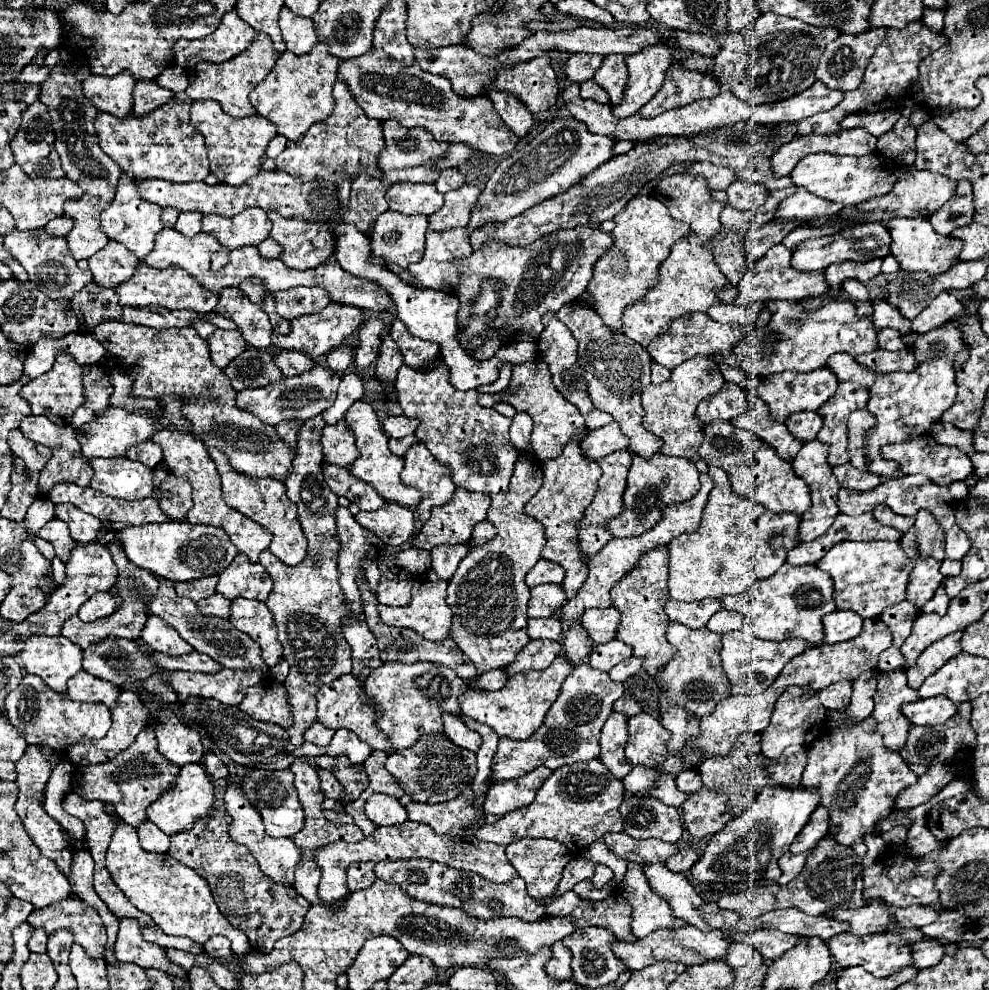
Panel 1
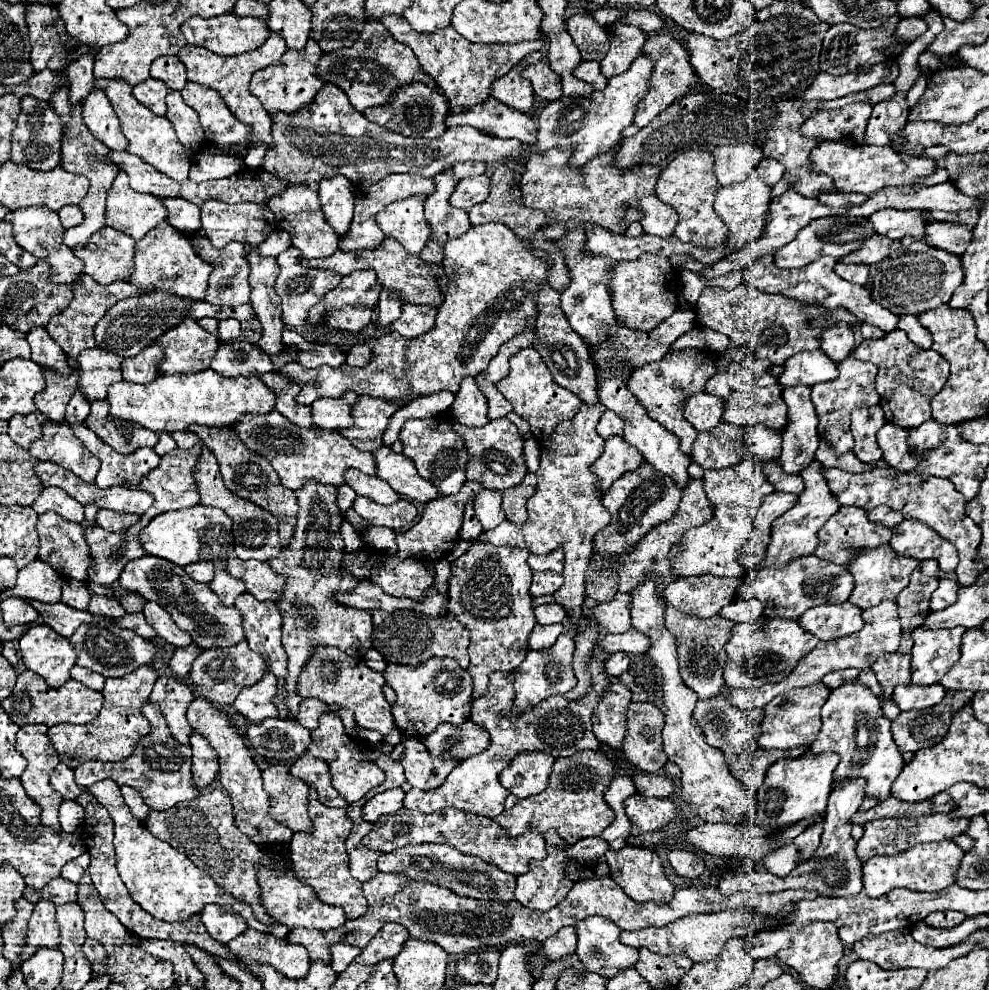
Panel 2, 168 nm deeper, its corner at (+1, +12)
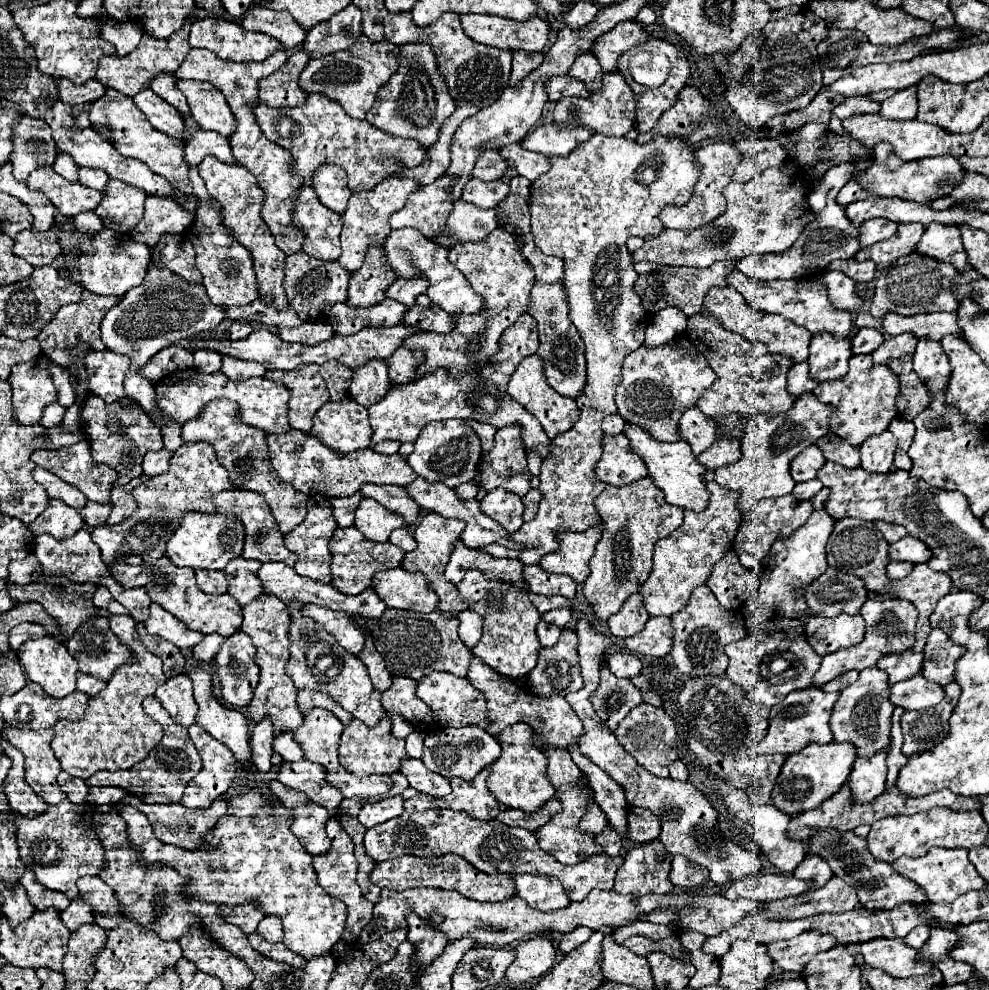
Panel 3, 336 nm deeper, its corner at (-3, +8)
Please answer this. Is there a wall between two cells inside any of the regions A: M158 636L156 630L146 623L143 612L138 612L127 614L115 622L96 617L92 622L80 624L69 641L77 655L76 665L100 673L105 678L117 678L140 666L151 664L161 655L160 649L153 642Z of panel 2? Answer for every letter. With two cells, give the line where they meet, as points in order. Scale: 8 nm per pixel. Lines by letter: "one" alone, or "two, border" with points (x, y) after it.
A: two, border (114, 623), (120, 627), (131, 629), (145, 639), (152, 641)

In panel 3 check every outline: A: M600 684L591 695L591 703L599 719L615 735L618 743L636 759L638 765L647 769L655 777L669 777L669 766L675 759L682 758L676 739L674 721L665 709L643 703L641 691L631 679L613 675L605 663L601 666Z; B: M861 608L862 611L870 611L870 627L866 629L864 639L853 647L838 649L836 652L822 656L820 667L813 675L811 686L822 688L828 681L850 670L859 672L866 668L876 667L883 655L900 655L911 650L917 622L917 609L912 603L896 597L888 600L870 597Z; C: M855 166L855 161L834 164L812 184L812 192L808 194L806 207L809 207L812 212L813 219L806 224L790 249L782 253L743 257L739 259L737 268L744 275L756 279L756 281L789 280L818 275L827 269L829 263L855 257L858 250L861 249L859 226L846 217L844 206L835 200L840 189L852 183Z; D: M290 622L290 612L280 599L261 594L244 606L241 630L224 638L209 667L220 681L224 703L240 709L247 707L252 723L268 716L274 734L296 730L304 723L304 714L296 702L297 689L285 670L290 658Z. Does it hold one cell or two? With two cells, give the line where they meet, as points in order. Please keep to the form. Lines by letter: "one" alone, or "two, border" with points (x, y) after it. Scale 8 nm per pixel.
A: two, border (642, 703), (637, 704), (623, 718), (613, 734)
B: one
C: one
D: two, border (241, 630), (251, 640), (258, 668), (258, 682), (247, 707)

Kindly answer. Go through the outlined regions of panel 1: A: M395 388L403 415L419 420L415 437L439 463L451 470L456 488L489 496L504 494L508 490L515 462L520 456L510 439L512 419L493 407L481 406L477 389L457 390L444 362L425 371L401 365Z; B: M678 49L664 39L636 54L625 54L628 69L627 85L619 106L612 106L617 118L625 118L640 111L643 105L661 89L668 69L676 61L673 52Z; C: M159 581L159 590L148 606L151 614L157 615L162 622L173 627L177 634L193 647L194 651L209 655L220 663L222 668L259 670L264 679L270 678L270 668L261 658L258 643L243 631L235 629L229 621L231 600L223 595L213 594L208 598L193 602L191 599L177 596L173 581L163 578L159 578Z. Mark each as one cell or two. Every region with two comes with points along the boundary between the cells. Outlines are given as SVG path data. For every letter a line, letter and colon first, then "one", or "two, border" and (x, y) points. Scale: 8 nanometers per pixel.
A: one
B: one
C: two, border (196, 602), (196, 608), (202, 614), (222, 617), (228, 620)

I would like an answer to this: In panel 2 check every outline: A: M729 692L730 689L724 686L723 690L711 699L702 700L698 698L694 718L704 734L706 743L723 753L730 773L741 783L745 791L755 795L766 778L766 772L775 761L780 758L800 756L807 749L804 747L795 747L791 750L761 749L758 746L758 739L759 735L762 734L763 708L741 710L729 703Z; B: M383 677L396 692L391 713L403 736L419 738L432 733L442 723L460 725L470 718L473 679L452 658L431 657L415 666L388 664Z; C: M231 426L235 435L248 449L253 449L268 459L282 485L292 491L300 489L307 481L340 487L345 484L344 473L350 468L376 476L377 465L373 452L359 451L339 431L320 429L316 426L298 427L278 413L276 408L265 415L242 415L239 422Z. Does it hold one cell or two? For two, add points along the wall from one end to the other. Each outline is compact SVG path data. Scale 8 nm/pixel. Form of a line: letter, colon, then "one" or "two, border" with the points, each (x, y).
A: one
B: one
C: one

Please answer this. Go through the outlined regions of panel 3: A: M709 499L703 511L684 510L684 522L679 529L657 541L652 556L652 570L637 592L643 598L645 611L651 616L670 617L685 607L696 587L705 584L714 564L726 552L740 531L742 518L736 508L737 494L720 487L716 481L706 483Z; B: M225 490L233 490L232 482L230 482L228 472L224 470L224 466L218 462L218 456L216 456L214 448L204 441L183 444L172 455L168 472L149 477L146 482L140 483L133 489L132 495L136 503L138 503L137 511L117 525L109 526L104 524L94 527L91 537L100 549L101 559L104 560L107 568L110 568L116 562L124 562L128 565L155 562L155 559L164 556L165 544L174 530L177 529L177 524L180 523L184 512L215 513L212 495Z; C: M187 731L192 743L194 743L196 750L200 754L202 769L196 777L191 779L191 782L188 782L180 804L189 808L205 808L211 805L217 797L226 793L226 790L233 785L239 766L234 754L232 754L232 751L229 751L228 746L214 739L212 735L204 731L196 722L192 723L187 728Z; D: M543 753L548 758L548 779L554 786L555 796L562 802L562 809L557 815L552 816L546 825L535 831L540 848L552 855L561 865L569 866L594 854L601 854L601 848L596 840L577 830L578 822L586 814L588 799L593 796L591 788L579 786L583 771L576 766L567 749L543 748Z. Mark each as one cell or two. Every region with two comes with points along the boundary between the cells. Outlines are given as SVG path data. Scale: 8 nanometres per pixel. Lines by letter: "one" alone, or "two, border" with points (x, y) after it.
A: one
B: one
C: one
D: one

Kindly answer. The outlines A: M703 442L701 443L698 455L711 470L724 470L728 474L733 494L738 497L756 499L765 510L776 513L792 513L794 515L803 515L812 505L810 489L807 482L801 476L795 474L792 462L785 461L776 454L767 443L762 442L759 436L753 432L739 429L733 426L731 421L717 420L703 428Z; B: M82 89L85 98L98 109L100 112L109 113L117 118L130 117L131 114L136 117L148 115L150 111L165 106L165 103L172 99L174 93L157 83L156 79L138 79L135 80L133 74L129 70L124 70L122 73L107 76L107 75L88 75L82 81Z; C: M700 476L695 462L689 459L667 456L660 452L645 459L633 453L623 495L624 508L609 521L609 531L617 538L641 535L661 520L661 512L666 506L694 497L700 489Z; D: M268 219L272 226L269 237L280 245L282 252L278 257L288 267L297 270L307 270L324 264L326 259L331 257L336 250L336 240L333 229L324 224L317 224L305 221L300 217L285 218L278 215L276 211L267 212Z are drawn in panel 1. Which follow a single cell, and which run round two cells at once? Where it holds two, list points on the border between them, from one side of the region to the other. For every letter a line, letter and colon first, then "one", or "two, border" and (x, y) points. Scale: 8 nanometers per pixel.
A: one
B: two, border (136, 80), (131, 93), (133, 113)
C: one
D: one

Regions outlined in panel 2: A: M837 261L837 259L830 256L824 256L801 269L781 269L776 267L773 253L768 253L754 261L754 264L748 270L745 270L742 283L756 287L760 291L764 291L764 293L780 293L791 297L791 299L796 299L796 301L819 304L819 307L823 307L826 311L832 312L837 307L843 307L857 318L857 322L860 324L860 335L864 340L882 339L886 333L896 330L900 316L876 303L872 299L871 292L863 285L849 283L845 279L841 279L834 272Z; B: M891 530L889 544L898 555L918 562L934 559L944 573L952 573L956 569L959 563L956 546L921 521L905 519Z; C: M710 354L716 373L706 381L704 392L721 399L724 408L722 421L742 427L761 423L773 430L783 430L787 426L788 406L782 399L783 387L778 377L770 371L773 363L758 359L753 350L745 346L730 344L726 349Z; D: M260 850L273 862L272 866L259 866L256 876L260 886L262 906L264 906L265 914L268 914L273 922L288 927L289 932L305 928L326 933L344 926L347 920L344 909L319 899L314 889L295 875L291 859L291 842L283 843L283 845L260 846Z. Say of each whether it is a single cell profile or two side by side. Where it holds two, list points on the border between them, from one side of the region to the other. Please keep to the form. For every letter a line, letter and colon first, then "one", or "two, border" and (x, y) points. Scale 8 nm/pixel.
A: two, border (859, 323), (874, 324), (885, 333)
B: one
C: one
D: one

